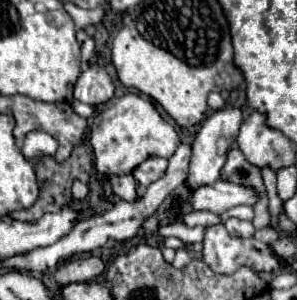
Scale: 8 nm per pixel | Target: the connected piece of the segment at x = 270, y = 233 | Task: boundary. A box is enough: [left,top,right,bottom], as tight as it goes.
[255,221,279,245]

